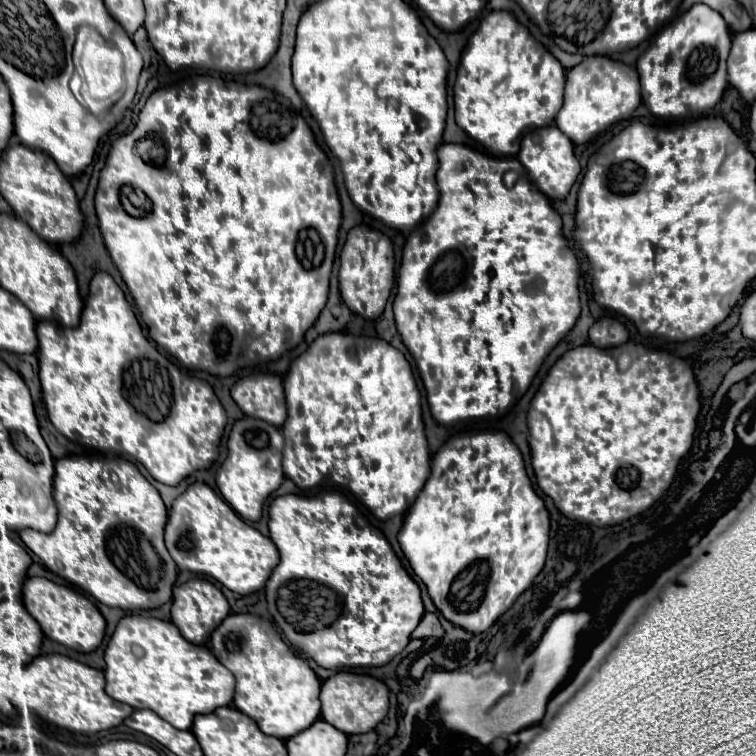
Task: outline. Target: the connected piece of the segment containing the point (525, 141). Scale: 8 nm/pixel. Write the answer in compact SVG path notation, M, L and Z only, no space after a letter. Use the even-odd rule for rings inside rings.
M544 126L544 128L536 128L530 130L524 138L522 138L522 148L518 154L518 160L524 164L524 168L528 170L532 182L550 198L550 200L564 200L572 188L572 184L576 182L578 174L580 174L580 164L574 156L574 144L570 142L570 138L566 138L566 134L562 134L556 126Z

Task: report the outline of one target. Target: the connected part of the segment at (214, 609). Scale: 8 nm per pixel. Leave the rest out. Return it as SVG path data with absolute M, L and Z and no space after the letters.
M188 580L186 584L180 584L174 588L174 600L172 600L172 622L178 626L180 634L192 642L192 644L204 644L208 642L210 634L214 632L214 628L230 614L230 606L224 598L224 594L220 592L220 588L216 588L212 582L208 580Z

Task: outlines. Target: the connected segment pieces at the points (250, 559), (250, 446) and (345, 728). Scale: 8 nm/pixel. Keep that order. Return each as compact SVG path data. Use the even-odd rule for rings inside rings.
M194 482L176 498L166 524L166 550L180 570L206 574L236 594L252 594L266 586L278 564L278 548L240 516L208 486Z
M242 418L234 422L232 432L228 436L228 458L218 470L216 484L224 496L224 500L244 518L250 522L258 522L262 518L262 508L266 498L278 490L284 480L282 472L282 450L284 450L284 436L280 430L264 420L256 418Z
M338 672L322 684L322 692L320 692L322 718L348 736L350 734L364 734L364 732L374 730L386 718L388 696L390 696L388 686L384 682L372 678L372 676Z

